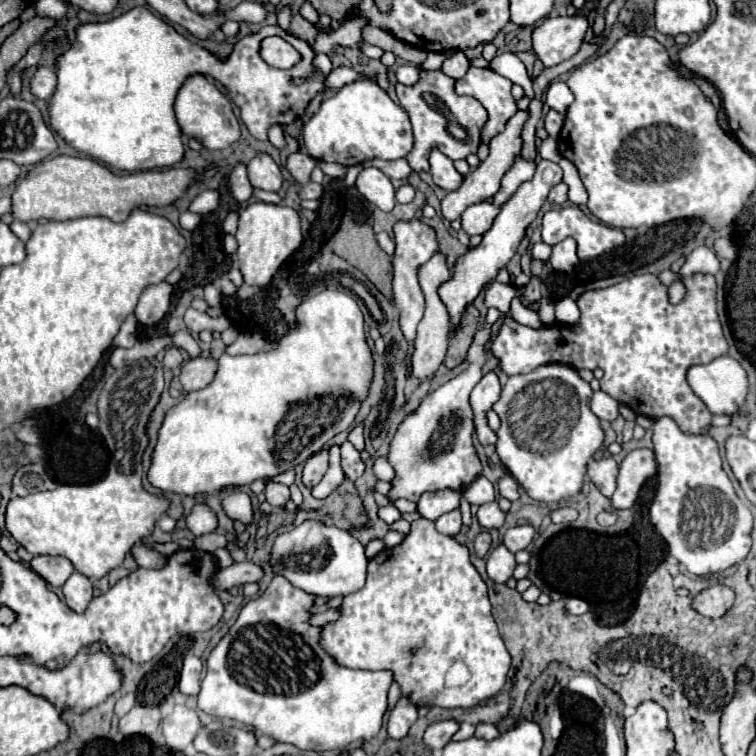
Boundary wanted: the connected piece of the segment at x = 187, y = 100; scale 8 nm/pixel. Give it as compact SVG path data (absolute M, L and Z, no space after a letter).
M190 76L182 90L178 92L176 104L176 118L180 122L180 128L186 136L196 138L202 146L210 148L210 150L222 150L228 148L230 144L234 144L240 138L240 126L238 126L238 118L232 112L232 104L230 100L216 88L216 84L212 80L208 80L206 76Z

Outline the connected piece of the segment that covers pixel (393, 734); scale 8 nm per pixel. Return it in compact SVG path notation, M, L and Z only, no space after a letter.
M402 694L396 702L396 708L390 710L388 718L388 736L390 738L404 738L408 734L408 728L416 722L416 706L412 704L408 694Z

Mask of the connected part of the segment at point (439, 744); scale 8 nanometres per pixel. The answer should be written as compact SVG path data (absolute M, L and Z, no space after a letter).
M440 720L428 726L424 734L424 742L430 750L442 750L450 742L450 738L458 732L458 728L460 728L458 720Z

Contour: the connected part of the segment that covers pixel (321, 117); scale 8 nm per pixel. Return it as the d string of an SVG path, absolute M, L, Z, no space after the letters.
M356 80L356 82L342 86L336 96L320 104L318 112L304 126L304 144L308 148L308 154L314 156L316 160L354 166L354 164L362 164L364 160L372 160L372 158L382 158L382 160L404 158L412 150L414 136L412 136L410 116L400 104L392 102L392 98L376 82Z

